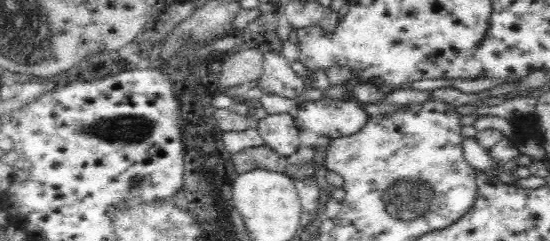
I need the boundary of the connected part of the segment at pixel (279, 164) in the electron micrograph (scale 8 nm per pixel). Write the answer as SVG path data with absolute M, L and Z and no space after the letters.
M262 145L261 147L251 147L235 153L233 155L233 163L235 163L237 174L256 169L276 171L285 174L289 159L277 156L275 151Z

